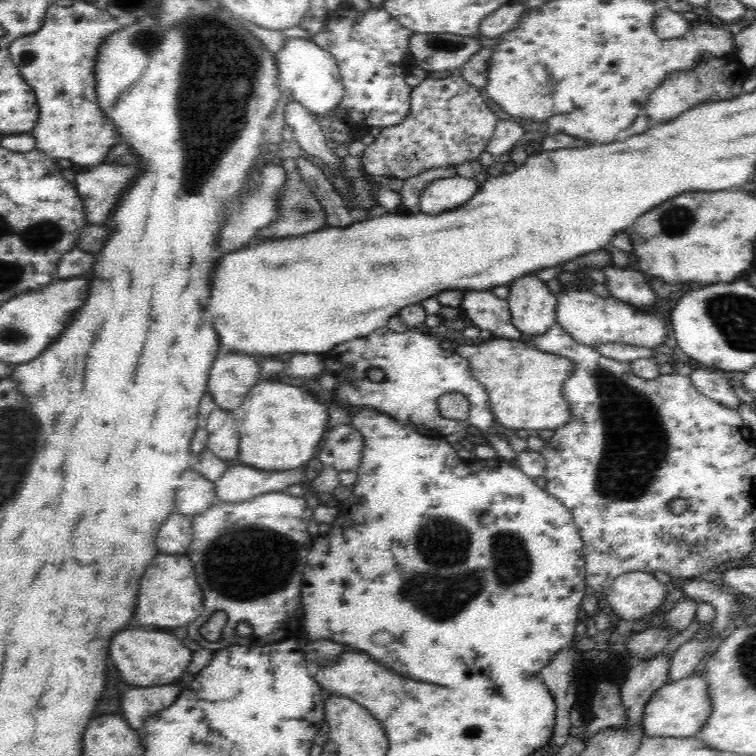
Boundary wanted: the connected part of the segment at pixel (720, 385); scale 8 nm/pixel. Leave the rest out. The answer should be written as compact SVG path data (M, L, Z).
M692 370L690 378L694 386L708 398L738 411L740 398L736 395L730 382L722 377L720 370Z

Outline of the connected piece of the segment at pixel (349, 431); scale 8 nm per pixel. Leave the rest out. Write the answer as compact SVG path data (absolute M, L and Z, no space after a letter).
M338 424L324 434L318 460L339 474L343 471L357 471L363 459L364 445L364 435L358 429L352 425Z

